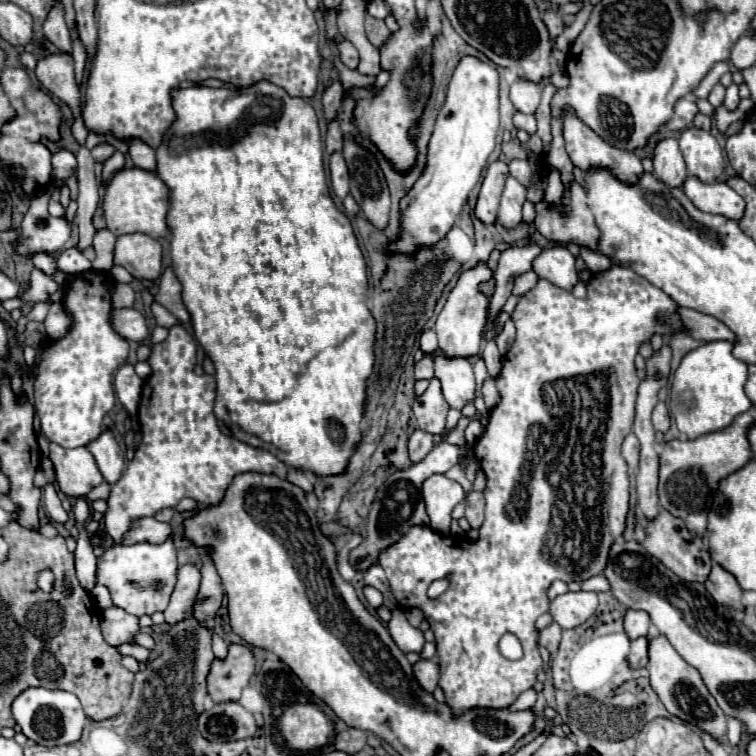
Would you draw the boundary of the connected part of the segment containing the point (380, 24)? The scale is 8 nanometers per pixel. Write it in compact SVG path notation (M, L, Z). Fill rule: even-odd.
M366 14L366 28L368 28L370 42L372 42L376 48L382 48L382 46L390 40L390 36L392 36L392 32L390 32L388 26L386 26L386 22L384 22L384 20L376 20L376 18L372 18L370 14Z

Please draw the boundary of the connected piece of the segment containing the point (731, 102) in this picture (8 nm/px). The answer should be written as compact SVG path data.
M732 84L726 88L726 100L724 100L726 110L736 110L738 108L738 84Z

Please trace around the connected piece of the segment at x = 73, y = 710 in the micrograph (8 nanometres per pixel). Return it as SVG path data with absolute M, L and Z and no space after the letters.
M28 688L12 704L12 714L16 724L22 726L22 734L42 746L62 746L72 744L82 736L86 724L86 714L76 694L66 690L46 690L46 688Z

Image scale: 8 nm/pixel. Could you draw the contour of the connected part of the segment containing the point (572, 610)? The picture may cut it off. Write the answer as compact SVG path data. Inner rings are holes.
M566 592L550 602L550 616L562 628L576 628L584 624L596 610L598 596L596 592Z

